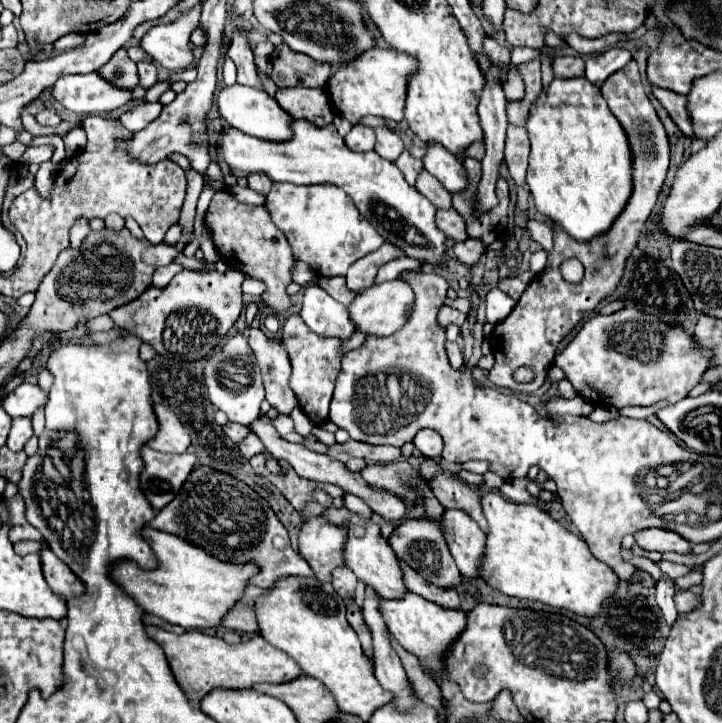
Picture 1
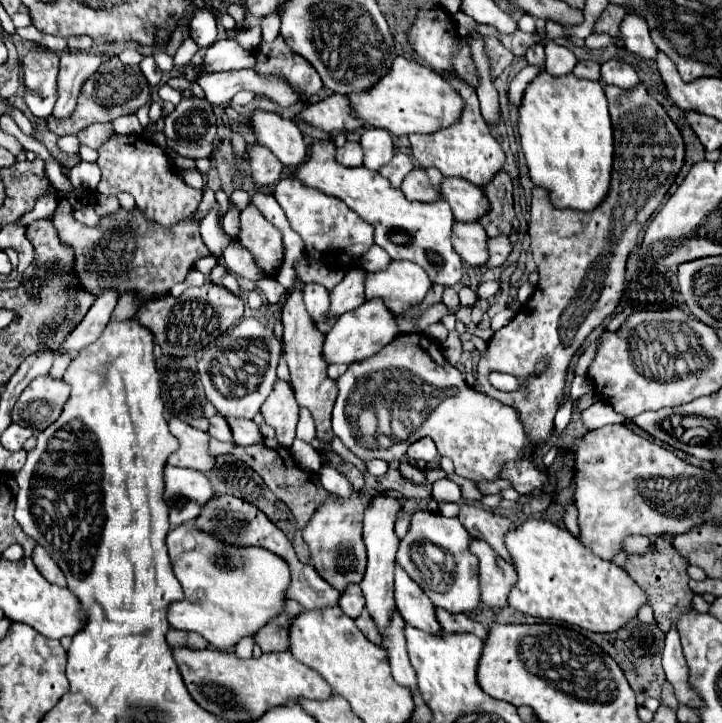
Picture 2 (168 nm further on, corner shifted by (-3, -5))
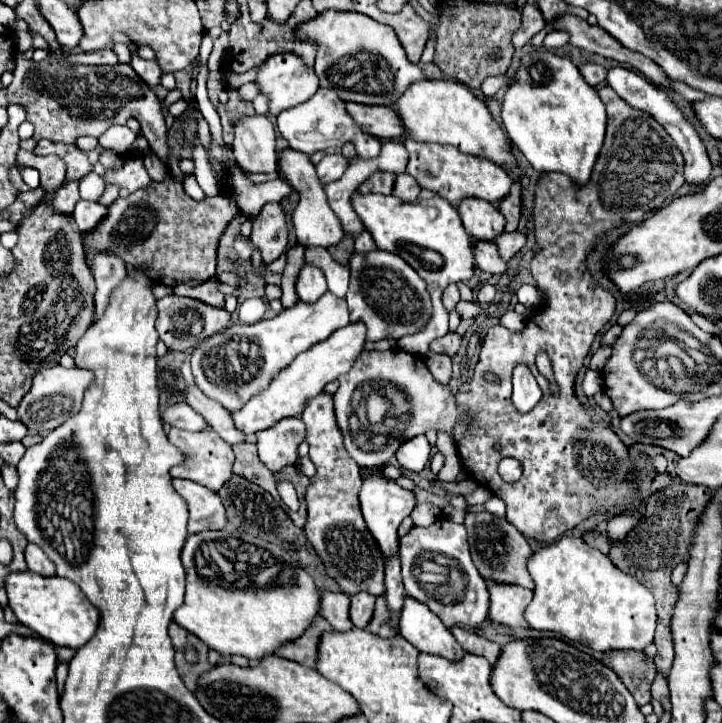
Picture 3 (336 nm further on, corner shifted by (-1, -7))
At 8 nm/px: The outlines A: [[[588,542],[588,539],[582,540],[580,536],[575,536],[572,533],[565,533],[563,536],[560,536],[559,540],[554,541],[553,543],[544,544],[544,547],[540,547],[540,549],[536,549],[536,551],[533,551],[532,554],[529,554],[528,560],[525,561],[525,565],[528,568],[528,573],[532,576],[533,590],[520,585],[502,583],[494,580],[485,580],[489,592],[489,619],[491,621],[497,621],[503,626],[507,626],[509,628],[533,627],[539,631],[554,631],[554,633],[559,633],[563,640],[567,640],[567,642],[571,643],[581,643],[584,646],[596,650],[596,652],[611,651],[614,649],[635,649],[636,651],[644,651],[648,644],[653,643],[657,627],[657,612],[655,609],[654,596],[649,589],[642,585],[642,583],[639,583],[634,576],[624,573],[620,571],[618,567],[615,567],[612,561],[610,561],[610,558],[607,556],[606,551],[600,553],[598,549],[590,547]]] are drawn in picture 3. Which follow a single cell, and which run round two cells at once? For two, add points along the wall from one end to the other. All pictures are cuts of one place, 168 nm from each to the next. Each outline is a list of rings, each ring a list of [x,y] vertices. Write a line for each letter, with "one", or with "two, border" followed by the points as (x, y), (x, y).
A: two, border (533, 590), (532, 598), (522, 614), (529, 626)

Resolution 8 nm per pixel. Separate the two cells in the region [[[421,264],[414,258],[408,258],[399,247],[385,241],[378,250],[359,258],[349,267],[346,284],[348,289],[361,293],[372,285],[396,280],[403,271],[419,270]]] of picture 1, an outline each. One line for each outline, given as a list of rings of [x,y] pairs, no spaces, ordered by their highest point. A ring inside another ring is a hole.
[[[385,241],[378,250],[367,254],[364,258],[359,258],[349,267],[346,275],[348,289],[356,293],[364,292],[374,285],[374,279],[380,266],[403,257],[407,257],[407,253],[404,253],[399,247],[391,245],[391,242]]]
[[[396,258],[380,266],[375,279],[374,285],[382,284],[390,280],[396,280],[402,275],[403,271],[419,270],[422,262],[415,261],[414,258]]]

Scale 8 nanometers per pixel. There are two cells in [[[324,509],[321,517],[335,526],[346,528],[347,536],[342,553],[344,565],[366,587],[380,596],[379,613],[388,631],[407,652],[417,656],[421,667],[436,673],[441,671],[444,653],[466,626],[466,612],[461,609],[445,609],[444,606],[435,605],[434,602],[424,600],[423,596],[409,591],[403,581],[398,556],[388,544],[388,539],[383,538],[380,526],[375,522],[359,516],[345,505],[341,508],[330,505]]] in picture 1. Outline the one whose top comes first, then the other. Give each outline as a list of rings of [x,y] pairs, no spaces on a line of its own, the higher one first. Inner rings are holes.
[[[343,505],[341,508],[328,506],[324,508],[321,517],[331,524],[344,527],[347,530],[346,542],[343,547],[344,565],[355,573],[355,577],[363,582],[366,587],[373,589],[377,595],[385,599],[397,599],[403,597],[408,590],[403,581],[402,570],[399,567],[398,556],[388,544],[388,539],[383,538],[380,526],[371,520],[359,516],[357,512],[349,510]]]
[[[406,590],[403,597],[397,599],[385,599],[380,597],[379,613],[391,634],[397,642],[417,656],[421,667],[428,670],[441,671],[443,657],[451,643],[461,635],[466,626],[466,612],[461,609],[445,609],[444,606],[435,605],[434,602],[423,599],[423,596]]]

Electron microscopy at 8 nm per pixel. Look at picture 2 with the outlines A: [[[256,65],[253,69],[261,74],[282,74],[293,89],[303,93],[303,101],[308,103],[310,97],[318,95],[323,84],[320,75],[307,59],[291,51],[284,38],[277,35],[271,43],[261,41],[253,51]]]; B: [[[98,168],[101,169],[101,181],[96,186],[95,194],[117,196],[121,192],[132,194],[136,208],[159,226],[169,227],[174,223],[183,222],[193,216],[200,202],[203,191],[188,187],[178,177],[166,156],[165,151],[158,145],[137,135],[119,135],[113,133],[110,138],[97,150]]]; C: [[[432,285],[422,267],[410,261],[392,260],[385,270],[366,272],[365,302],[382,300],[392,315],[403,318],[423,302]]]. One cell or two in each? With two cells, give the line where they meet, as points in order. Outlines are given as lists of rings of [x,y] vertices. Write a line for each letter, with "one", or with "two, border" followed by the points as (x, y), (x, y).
A: one
B: one
C: one

